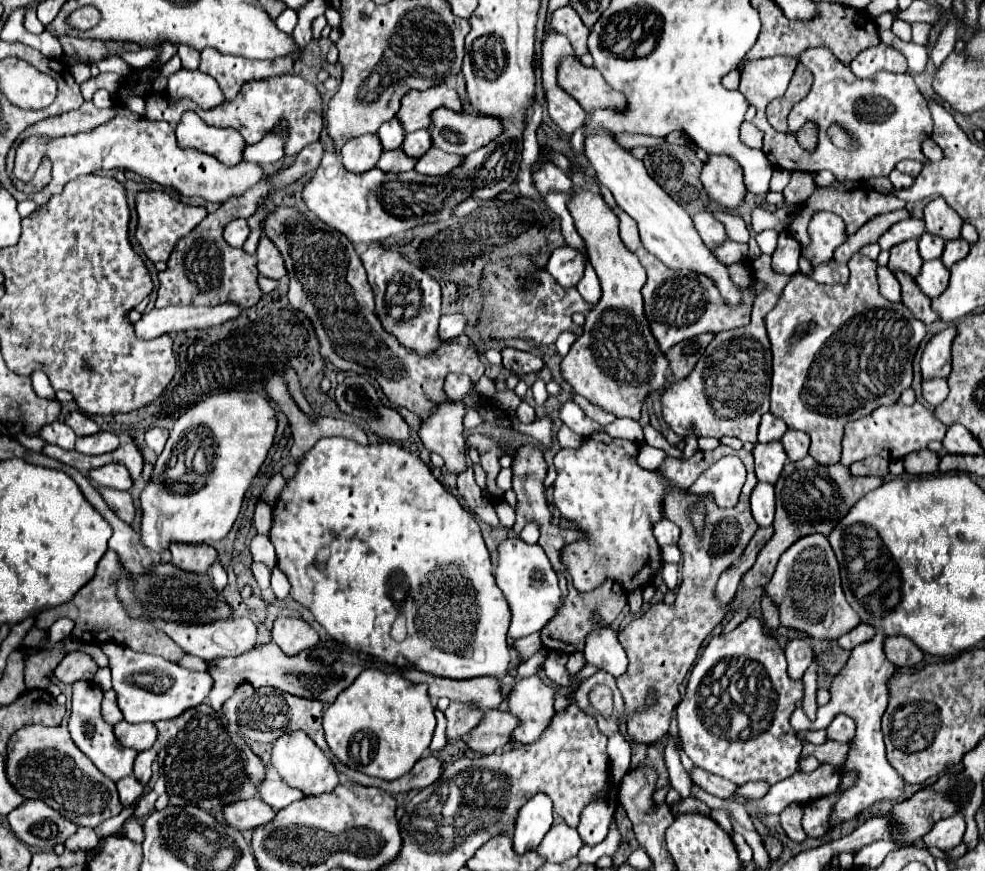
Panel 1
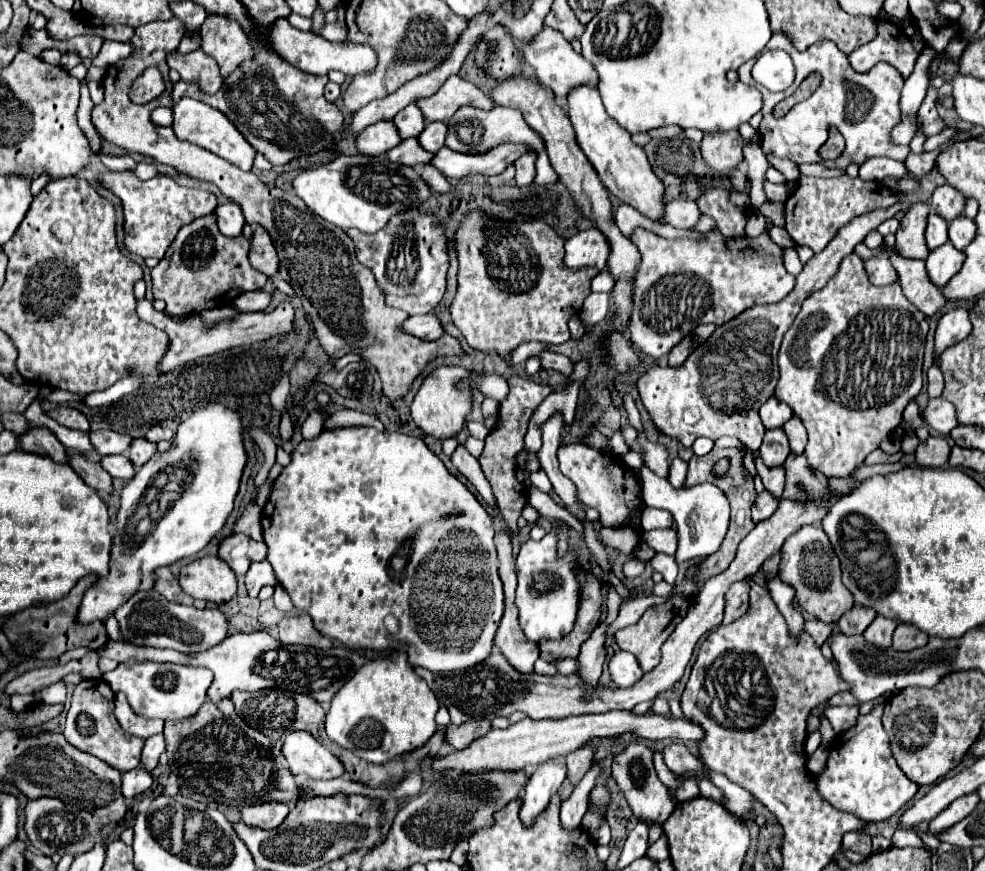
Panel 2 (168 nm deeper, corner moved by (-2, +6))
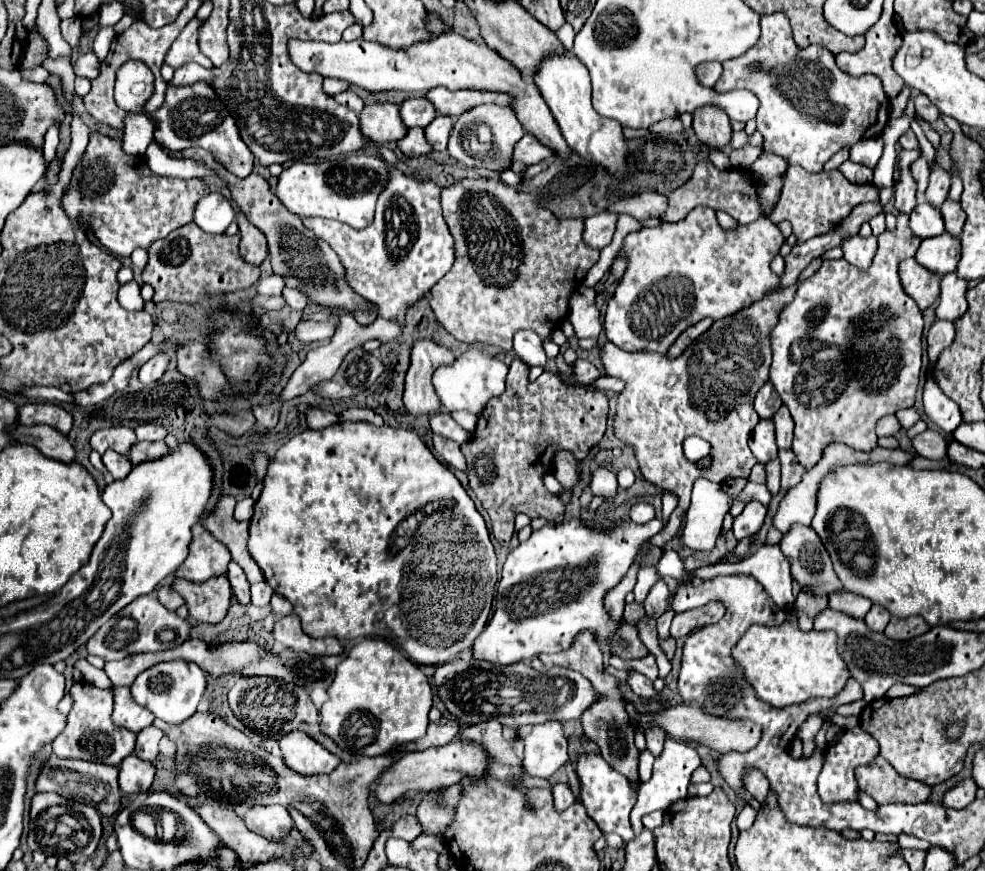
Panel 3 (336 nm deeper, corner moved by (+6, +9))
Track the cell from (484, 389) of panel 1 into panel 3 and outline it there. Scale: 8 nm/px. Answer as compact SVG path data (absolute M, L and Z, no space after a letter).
M417 340L411 352L411 368L405 378L403 402L411 416L429 416L441 408L441 400L431 384L431 376L439 366L453 364L455 356L449 348L431 340Z

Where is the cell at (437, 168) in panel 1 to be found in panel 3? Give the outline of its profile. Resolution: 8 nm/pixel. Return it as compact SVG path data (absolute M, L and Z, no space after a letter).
M525 134L513 148L513 156L511 156L511 162L523 162L527 166L531 164L537 164L545 158L553 156L553 152L549 148L545 148L543 144L539 144L539 140L535 140L535 136L531 134Z

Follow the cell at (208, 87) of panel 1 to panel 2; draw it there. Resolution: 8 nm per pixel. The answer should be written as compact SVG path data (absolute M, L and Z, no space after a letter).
M173 51L167 55L167 65L171 69L177 69L183 81L197 79L199 85L203 87L203 91L207 91L207 93L217 93L219 83L223 83L215 59L211 59L203 51L193 51L187 55Z

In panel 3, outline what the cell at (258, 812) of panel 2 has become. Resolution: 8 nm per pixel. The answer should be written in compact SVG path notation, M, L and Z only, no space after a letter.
M253 806L245 812L243 822L251 832L263 834L271 840L285 836L293 828L293 820L283 806Z

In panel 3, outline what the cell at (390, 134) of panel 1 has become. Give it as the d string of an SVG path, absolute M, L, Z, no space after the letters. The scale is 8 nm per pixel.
M409 98L399 106L401 120L407 128L425 128L437 114L427 98Z

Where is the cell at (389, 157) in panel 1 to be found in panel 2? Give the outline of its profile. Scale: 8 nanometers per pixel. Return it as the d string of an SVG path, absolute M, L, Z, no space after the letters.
M411 137L411 139L405 139L401 141L397 147L393 147L387 157L395 163L403 163L403 165L419 165L419 163L429 163L433 159L433 153L429 151L423 151L423 147L419 147L419 141L417 137Z

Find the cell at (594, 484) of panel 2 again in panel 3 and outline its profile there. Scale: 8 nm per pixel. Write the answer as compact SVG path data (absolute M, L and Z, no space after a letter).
M559 450L555 454L555 464L553 464L553 474L555 478L561 482L561 486L571 492L579 480L581 480L581 472L579 472L579 462L573 456L573 452L569 450Z

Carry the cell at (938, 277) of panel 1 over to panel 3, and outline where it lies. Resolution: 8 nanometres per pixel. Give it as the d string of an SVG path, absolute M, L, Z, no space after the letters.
M945 232L945 234L933 236L929 240L923 240L915 254L915 260L923 268L927 268L939 276L945 276L949 272L955 272L957 256L959 256L959 238L955 238L955 236L951 238Z

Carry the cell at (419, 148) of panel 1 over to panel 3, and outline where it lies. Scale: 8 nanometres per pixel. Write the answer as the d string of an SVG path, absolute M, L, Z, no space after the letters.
M437 116L427 128L425 128L425 138L433 146L433 150L445 150L447 148L447 138L453 128L453 122L449 116Z

